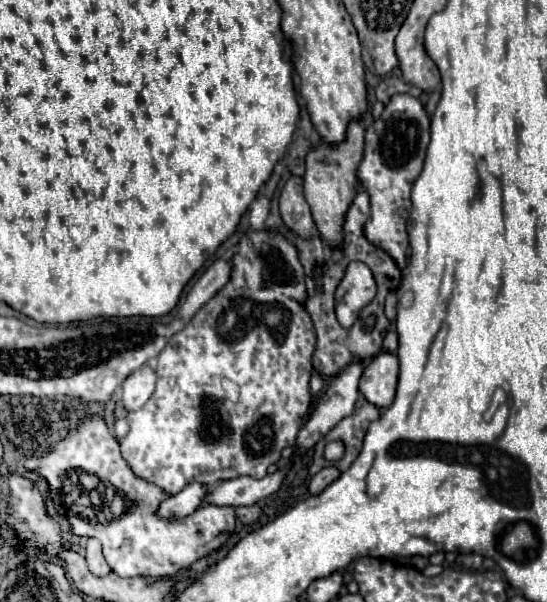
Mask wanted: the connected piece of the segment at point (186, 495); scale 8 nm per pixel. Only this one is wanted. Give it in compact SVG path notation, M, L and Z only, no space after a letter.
M189 483L177 495L169 495L167 499L163 499L159 509L157 509L157 515L161 519L171 519L171 517L181 519L181 517L187 517L195 509L201 507L205 493L207 493L205 485L201 485L201 483Z

